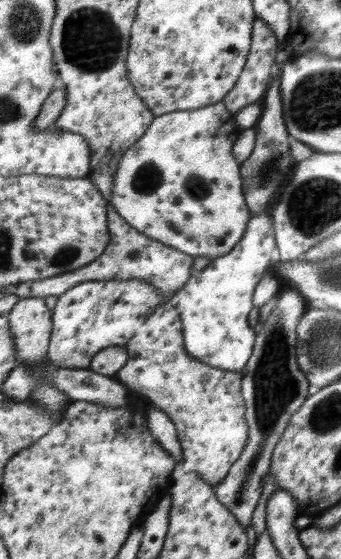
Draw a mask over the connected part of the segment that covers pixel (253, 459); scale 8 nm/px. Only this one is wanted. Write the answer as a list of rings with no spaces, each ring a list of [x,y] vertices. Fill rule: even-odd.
[[[291,286],[280,290],[276,297],[275,306],[263,326],[258,327],[253,354],[240,370],[243,373],[242,395],[248,424],[247,444],[241,456],[229,469],[229,474],[214,487],[217,500],[224,504],[245,528],[251,523],[253,510],[261,498],[276,444],[287,430],[293,414],[309,396],[308,379],[296,361],[296,328],[307,309],[307,303],[303,301],[302,294]]]

